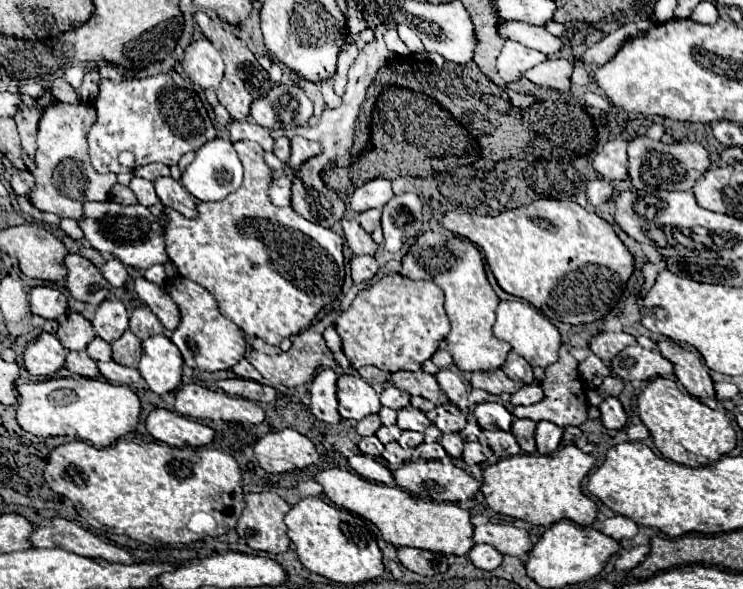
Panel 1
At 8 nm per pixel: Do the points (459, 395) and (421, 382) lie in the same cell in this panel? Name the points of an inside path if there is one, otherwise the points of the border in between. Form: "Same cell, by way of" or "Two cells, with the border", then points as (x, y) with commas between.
Two cells, with the border (435, 375), (436, 380), (440, 385), (440, 388), (442, 388), (442, 390), (445, 392), (445, 395), (448, 397), (448, 400), (450, 400), (451, 405)

